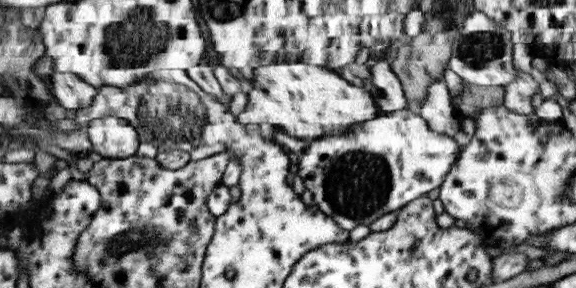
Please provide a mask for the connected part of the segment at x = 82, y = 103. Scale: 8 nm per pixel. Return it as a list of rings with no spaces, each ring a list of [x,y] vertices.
[[[52,72],[49,80],[54,99],[69,114],[88,107],[97,92],[95,87],[71,73]]]

